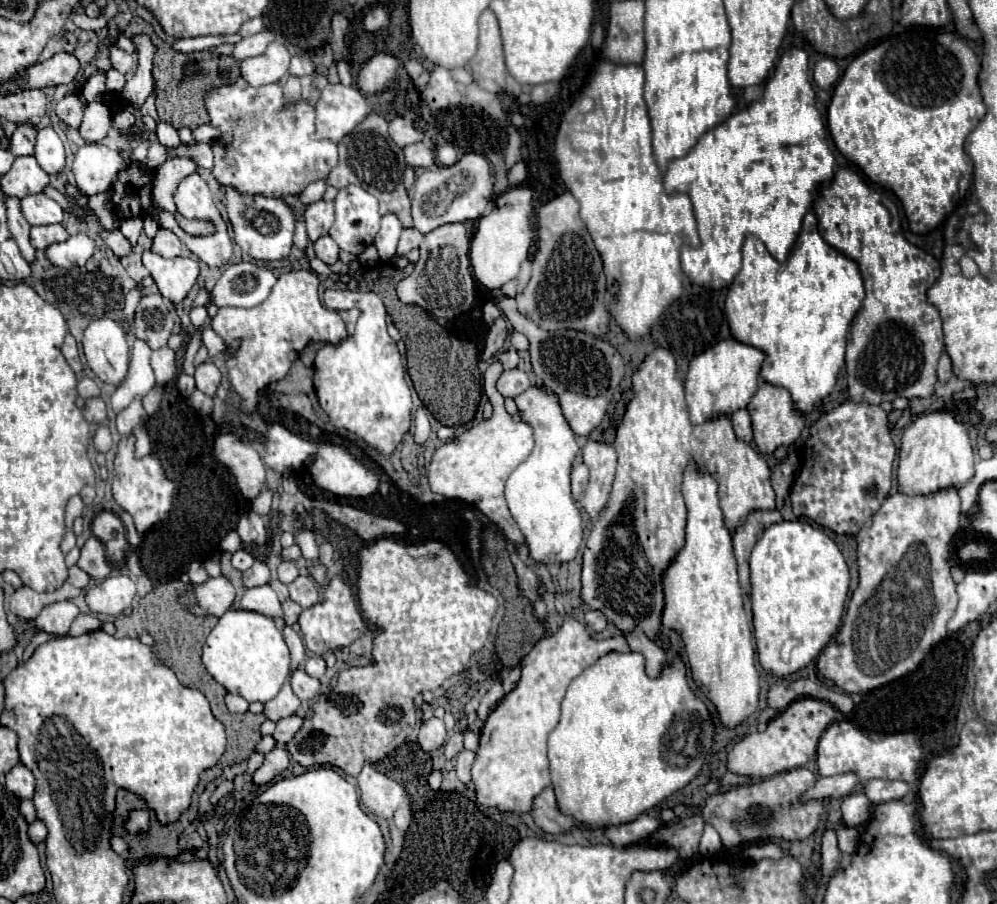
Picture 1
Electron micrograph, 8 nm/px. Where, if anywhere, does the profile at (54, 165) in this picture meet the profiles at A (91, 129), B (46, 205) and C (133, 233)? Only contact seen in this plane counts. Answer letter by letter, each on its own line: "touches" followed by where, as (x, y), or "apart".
A: apart
B: apart
C: apart

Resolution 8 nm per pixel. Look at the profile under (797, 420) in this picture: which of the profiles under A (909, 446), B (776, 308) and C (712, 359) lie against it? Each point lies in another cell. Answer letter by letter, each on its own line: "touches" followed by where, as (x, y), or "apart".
A: apart
B: touches (788, 392)
C: touches (754, 393)

